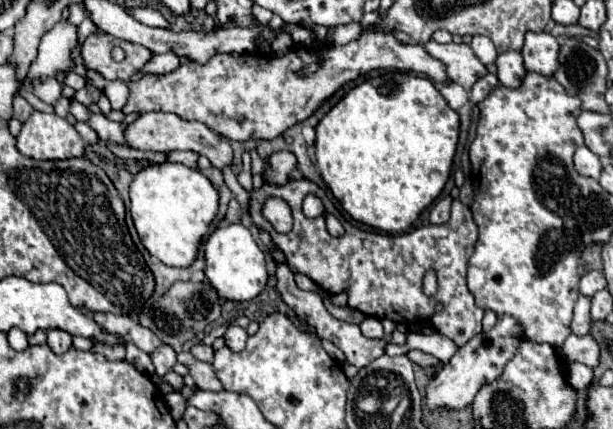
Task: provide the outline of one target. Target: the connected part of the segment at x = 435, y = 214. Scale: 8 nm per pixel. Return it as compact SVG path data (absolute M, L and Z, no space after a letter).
M450 195L442 197L440 201L436 201L432 205L432 209L430 209L430 223L436 223L436 225L446 223L448 217L450 217L450 205L452 205L452 197Z

